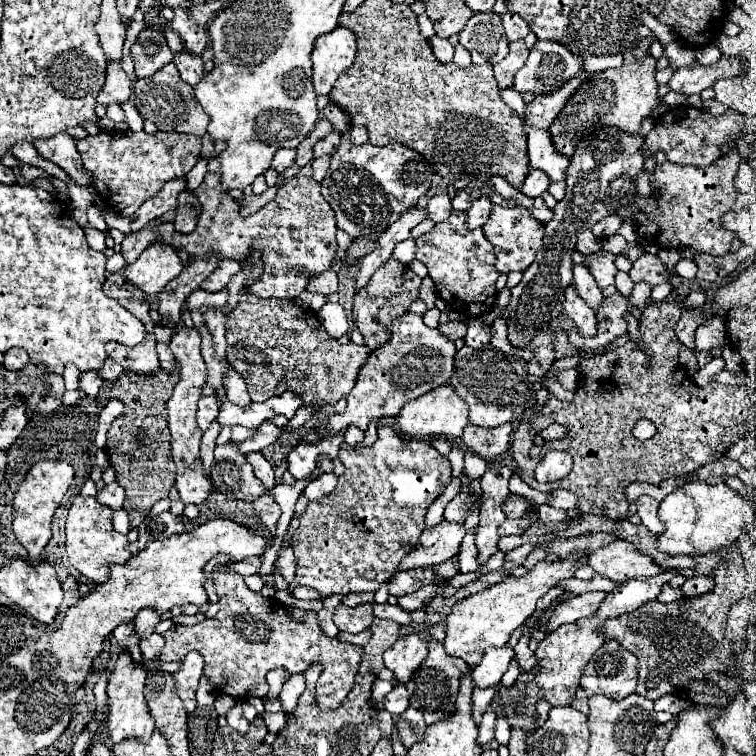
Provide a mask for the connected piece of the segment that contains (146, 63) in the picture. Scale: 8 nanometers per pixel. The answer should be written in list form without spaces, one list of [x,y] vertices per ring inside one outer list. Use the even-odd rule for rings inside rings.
[[[144,27],[136,39],[136,43],[130,49],[134,69],[138,77],[154,75],[158,69],[162,69],[166,63],[172,61],[172,51],[166,43],[166,37],[160,29]]]

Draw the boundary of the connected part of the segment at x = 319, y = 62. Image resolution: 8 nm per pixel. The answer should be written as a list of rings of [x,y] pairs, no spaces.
[[[336,27],[332,33],[320,35],[312,51],[312,83],[316,95],[328,95],[334,81],[352,67],[356,59],[356,37],[346,27]]]

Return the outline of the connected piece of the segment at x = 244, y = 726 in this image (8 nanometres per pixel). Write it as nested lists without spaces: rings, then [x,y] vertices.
[[[234,705],[234,707],[232,707],[228,713],[226,713],[226,719],[228,719],[228,725],[230,725],[232,729],[236,729],[236,731],[240,731],[240,733],[246,733],[246,731],[248,731],[250,721],[244,717],[242,707]]]

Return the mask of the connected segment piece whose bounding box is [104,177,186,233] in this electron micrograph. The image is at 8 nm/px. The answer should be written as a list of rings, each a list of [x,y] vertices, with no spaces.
[[[184,177],[180,179],[172,179],[168,181],[160,191],[158,195],[154,197],[148,197],[132,215],[128,217],[120,217],[120,213],[108,213],[104,215],[106,219],[106,225],[108,227],[114,227],[114,229],[120,229],[122,233],[132,233],[132,231],[138,231],[142,229],[144,225],[148,225],[152,219],[156,219],[158,215],[170,211],[176,207],[176,197],[180,191],[186,189],[186,181]]]

